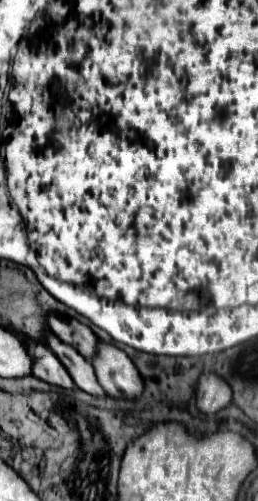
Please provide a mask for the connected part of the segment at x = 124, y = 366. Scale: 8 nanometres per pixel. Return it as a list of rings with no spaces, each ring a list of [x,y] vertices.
[[[98,339],[98,351],[90,363],[94,367],[98,383],[108,395],[132,399],[142,393],[144,385],[138,369],[122,349]]]

